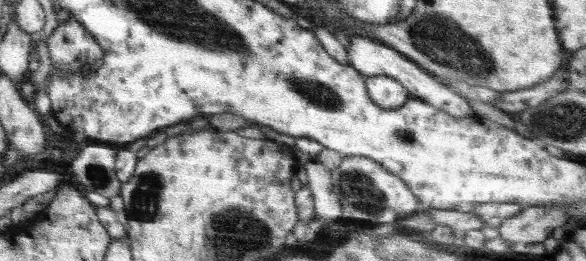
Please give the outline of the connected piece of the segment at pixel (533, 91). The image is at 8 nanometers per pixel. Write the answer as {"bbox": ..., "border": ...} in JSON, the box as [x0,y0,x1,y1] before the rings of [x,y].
{"bbox":[493,75,568,114],"border":[[[566,75],[549,77],[545,81],[535,84],[535,86],[513,90],[513,92],[503,92],[495,101],[493,106],[501,112],[513,114],[513,112],[523,112],[528,108],[535,108],[545,100],[557,96],[568,88],[568,79]]]}

